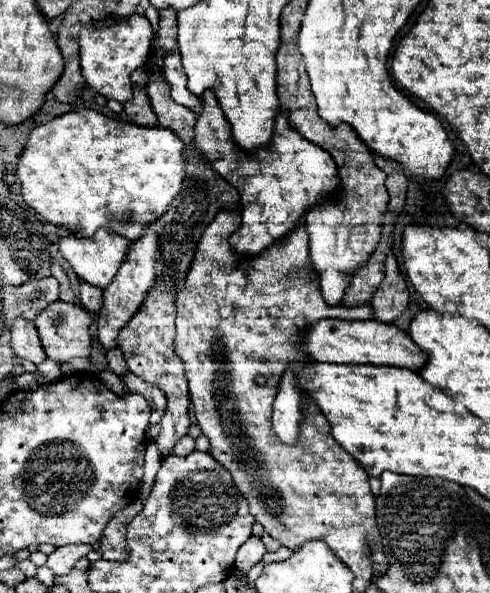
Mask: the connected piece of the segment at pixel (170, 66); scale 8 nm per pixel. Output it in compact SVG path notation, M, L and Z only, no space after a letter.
M173 52L165 58L165 64L163 64L163 72L165 72L165 78L167 82L171 84L171 96L177 104L183 104L187 106L189 110L199 110L201 106L201 98L191 94L187 90L187 76L185 76L185 70L181 66L181 58L179 58L179 52Z

